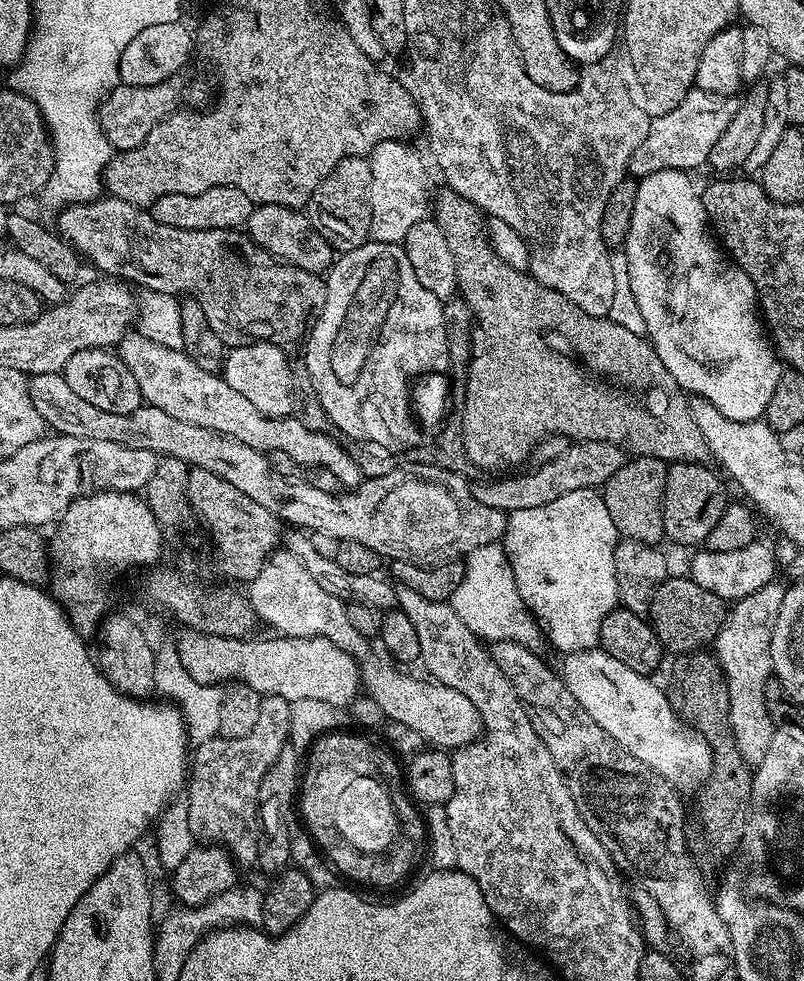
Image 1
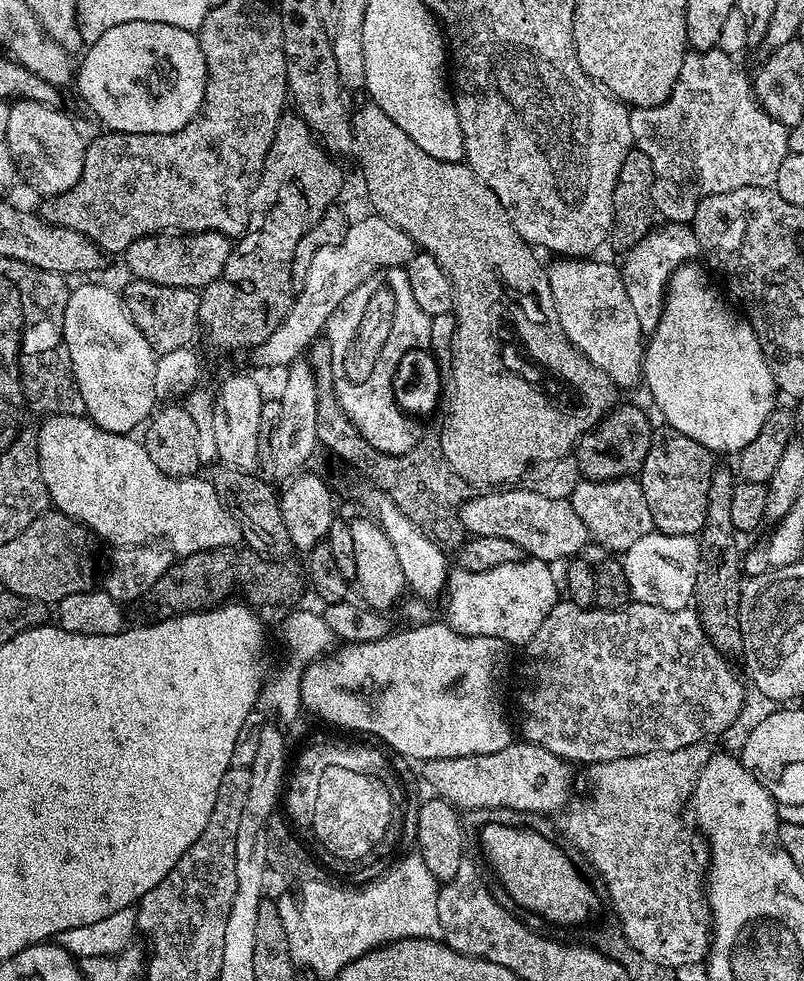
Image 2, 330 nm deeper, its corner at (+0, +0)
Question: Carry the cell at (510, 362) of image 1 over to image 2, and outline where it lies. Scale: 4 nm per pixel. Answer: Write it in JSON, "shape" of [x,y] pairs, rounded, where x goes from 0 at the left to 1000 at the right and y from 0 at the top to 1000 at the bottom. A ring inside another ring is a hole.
{"shape":[[[454,104],[448,111],[437,115],[438,141],[440,144],[440,160],[448,166],[448,175],[453,178],[453,192],[458,195],[458,204],[463,207],[461,215],[478,224],[483,224],[517,246],[526,256],[542,264],[550,271],[550,275],[557,278],[562,288],[562,313],[567,324],[567,339],[562,341],[560,354],[562,354],[562,380],[555,383],[555,410],[557,406],[557,417],[552,420],[552,433],[545,439],[547,460],[550,468],[562,481],[570,483],[583,495],[592,493],[607,493],[602,495],[632,495],[642,489],[660,473],[670,469],[685,471],[699,465],[708,464],[715,458],[718,451],[728,440],[735,440],[762,416],[767,415],[769,397],[765,389],[757,385],[744,373],[726,364],[710,349],[704,345],[699,336],[699,328],[694,328],[694,320],[689,312],[689,300],[684,300],[684,287],[682,286],[680,272],[665,261],[663,250],[655,249],[639,234],[639,226],[634,226],[634,218],[619,206],[619,198],[590,177],[590,173],[581,166],[550,165],[545,161],[535,161],[525,149],[515,149],[515,141],[505,137],[486,122],[470,107]]]}

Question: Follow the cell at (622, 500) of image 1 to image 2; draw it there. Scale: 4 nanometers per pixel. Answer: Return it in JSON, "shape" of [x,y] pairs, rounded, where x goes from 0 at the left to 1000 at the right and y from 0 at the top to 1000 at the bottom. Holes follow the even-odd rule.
{"shape":[[[772,411],[761,417],[735,440],[728,440],[718,451],[714,464],[721,483],[729,489],[774,489],[792,484],[803,471],[803,462],[808,460],[808,446],[813,432],[796,416],[786,412]]]}

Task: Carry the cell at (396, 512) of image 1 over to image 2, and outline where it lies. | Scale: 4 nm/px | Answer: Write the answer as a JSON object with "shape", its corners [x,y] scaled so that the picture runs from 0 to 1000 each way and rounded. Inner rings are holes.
{"shape":[[[632,495],[626,499],[607,499],[603,506],[588,505],[572,517],[572,531],[578,543],[590,546],[613,546],[639,552],[660,570],[685,575],[720,566],[734,547],[708,509],[684,508],[675,501]]]}

